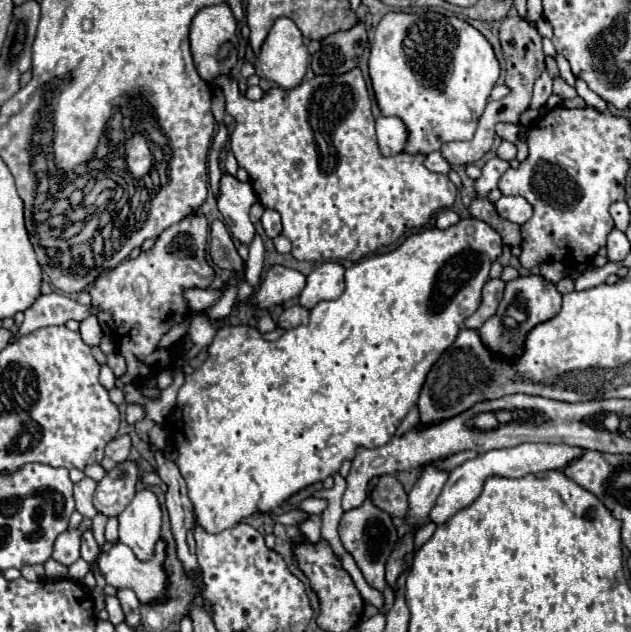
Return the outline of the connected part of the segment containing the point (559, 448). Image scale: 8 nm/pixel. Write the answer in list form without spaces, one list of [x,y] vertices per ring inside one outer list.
[[[520,443],[520,445],[510,447],[510,449],[488,451],[480,457],[476,457],[476,459],[466,461],[464,465],[456,467],[454,471],[450,471],[450,477],[448,477],[442,493],[438,495],[428,519],[436,525],[442,525],[444,521],[448,521],[448,517],[452,517],[460,509],[468,507],[480,495],[480,489],[482,489],[486,477],[490,477],[490,475],[524,477],[528,473],[542,473],[542,471],[550,471],[550,469],[566,469],[568,465],[574,463],[574,459],[580,459],[582,453],[584,453],[582,447],[572,447],[572,445],[566,445],[566,443]]]

